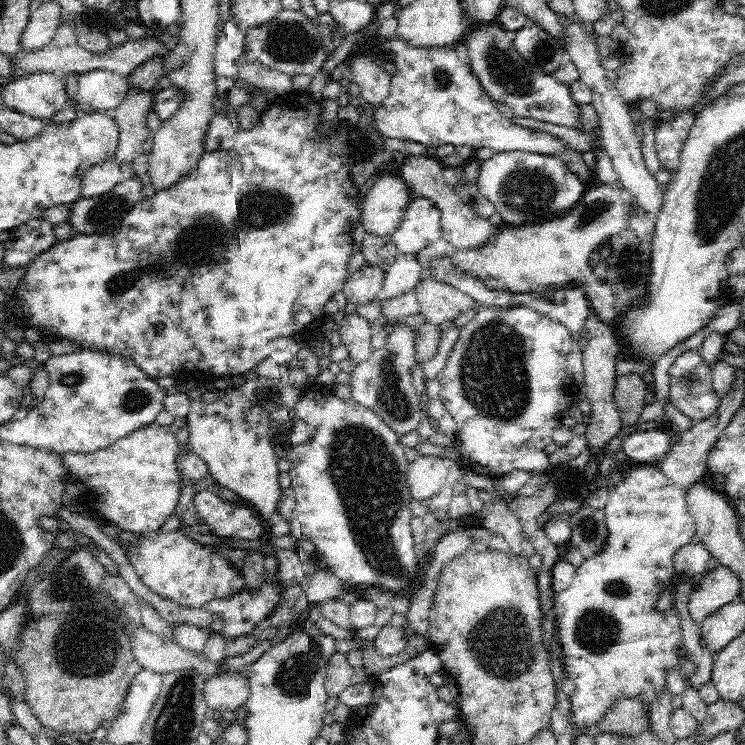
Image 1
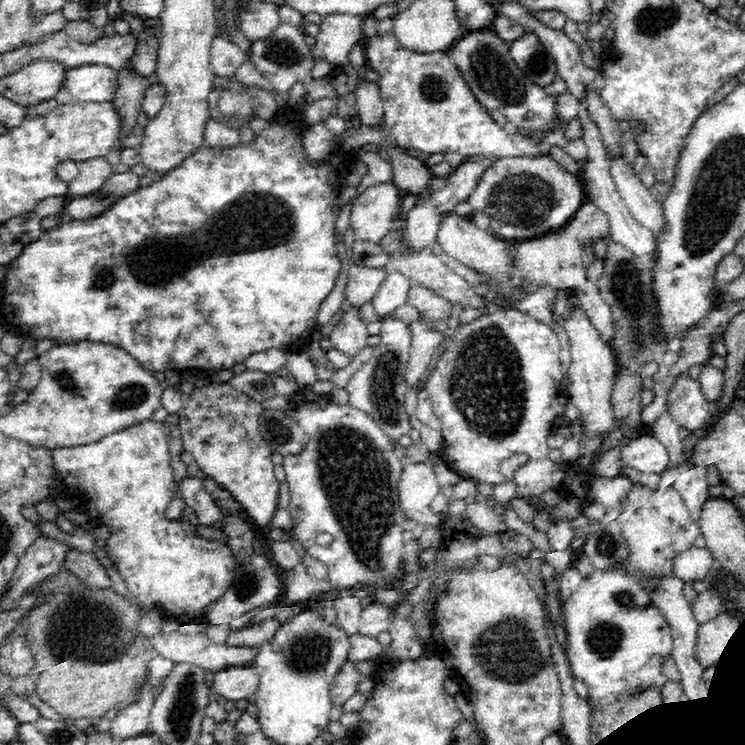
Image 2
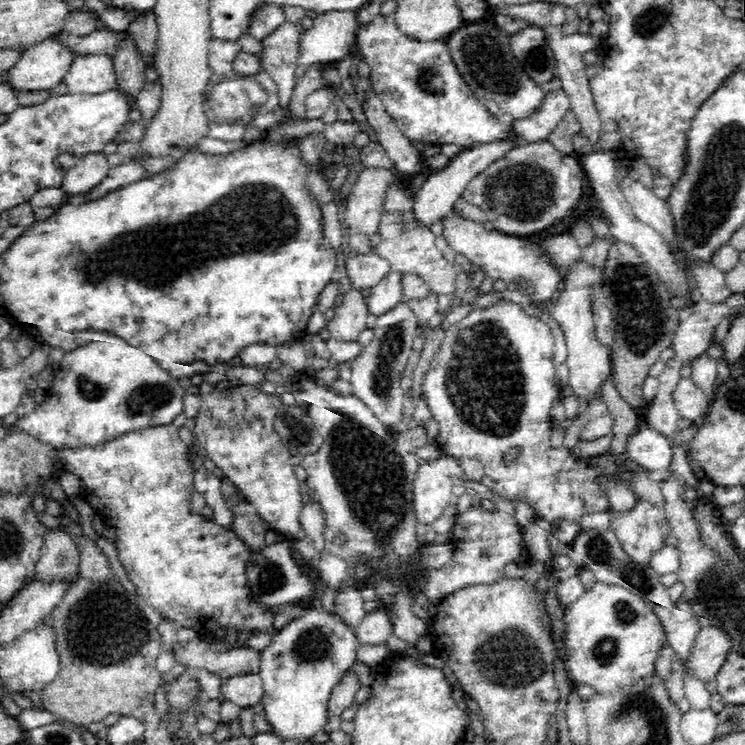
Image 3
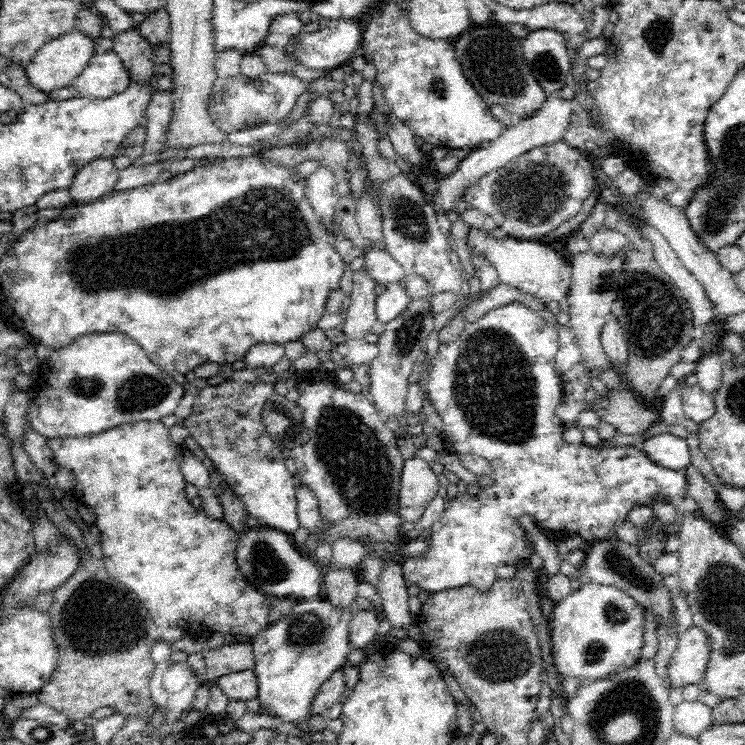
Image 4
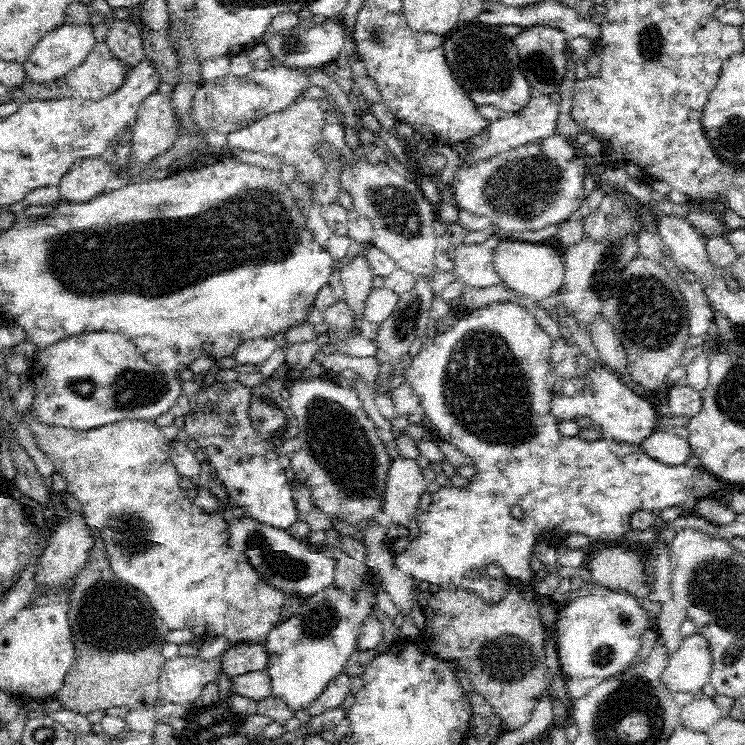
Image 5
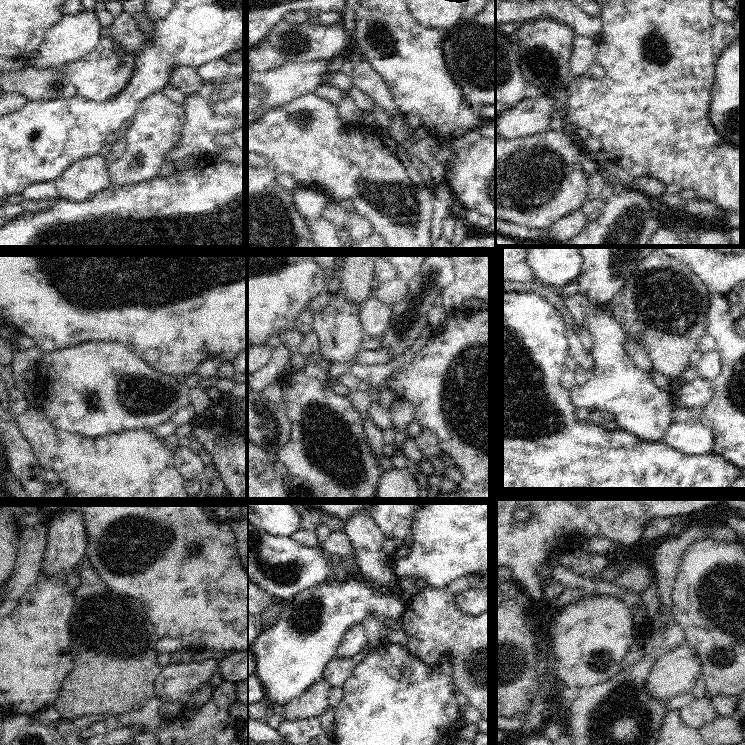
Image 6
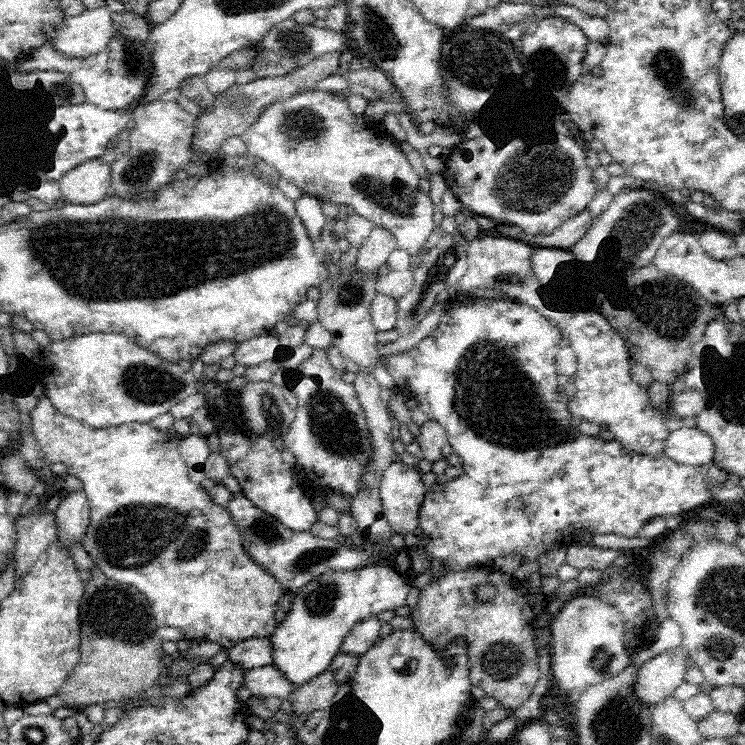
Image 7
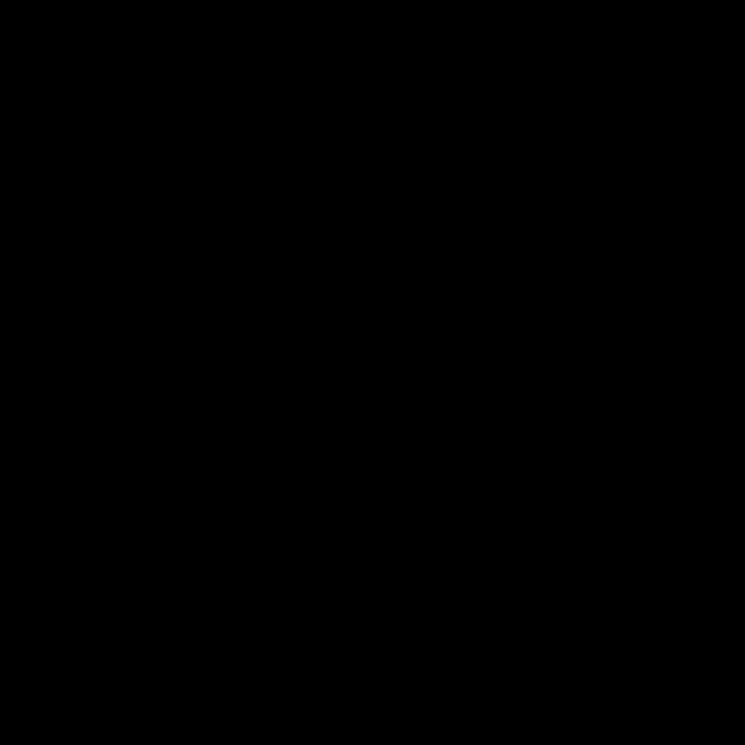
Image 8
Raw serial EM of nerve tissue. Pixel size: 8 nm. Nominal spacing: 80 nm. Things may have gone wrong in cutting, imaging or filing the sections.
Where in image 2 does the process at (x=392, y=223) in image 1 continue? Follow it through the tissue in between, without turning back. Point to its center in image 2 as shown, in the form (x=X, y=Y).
(x=374, y=207)

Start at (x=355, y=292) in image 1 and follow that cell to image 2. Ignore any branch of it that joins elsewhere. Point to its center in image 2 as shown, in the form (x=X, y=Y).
(x=363, y=282)

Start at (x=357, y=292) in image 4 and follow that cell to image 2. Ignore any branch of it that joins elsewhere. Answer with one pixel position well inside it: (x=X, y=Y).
(x=349, y=337)

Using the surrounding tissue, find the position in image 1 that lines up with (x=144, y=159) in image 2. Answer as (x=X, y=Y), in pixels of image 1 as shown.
(x=153, y=165)

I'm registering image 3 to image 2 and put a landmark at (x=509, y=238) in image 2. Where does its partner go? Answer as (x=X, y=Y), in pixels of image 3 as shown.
(x=507, y=232)

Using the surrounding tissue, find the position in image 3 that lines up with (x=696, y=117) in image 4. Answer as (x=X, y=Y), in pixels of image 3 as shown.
(x=686, y=113)

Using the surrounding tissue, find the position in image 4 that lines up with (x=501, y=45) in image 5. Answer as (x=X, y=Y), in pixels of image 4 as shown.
(x=508, y=46)

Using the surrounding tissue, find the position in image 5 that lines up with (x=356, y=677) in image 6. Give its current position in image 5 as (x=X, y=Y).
(x=373, y=671)

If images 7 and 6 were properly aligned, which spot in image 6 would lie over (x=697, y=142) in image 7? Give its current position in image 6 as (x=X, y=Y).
(x=690, y=138)

